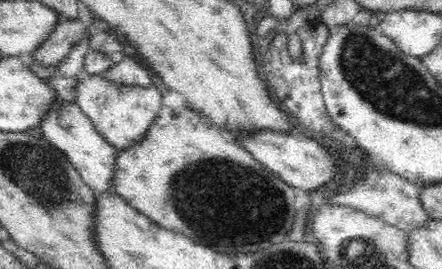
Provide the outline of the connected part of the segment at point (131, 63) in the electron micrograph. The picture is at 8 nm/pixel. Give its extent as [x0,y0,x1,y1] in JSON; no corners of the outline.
[101,56,152,88]

